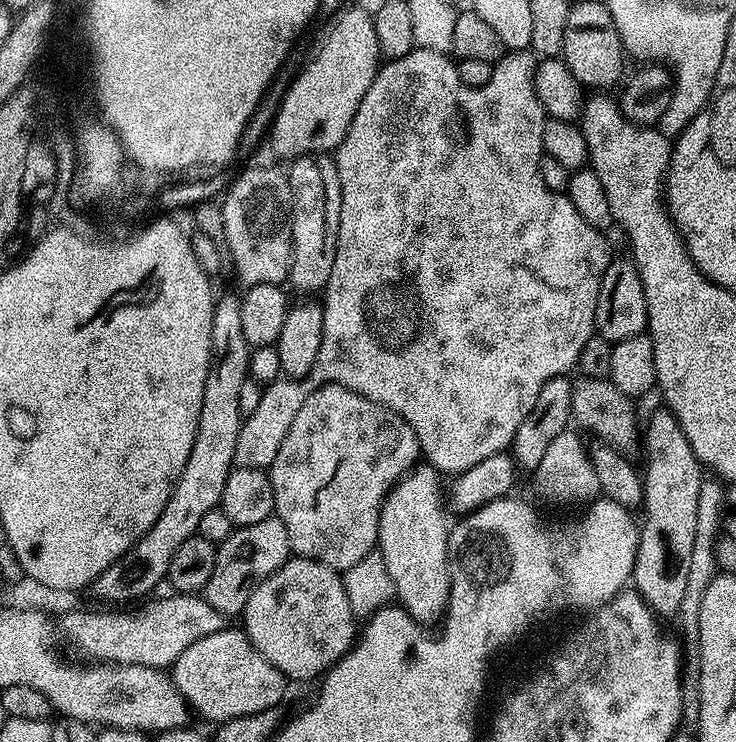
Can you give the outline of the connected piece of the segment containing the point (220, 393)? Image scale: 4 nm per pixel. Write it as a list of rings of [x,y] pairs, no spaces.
[[[234,295],[224,296],[215,301],[212,310],[212,361],[206,374],[206,390],[202,390],[202,414],[198,418],[198,434],[194,438],[194,446],[190,450],[190,458],[186,458],[186,466],[162,510],[158,514],[158,522],[146,530],[146,534],[129,550],[114,566],[107,568],[99,578],[90,586],[90,592],[93,592],[100,600],[109,600],[112,606],[128,606],[131,600],[135,602],[143,601],[151,597],[152,592],[161,583],[165,583],[170,562],[174,559],[174,553],[186,538],[197,535],[198,522],[202,522],[202,517],[206,510],[217,507],[222,498],[222,490],[226,486],[226,478],[232,472],[234,467],[232,459],[234,458],[234,445],[238,443],[238,430],[242,423],[240,407],[238,406],[238,397],[242,390],[242,382],[250,379],[248,375],[248,357],[250,355],[250,346],[246,342],[246,334],[242,334],[242,314],[240,313],[240,301]]]

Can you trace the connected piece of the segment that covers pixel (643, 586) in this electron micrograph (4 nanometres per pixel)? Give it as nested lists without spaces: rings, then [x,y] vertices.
[[[667,410],[654,413],[649,418],[648,425],[643,425],[642,452],[648,455],[648,465],[642,468],[644,520],[642,516],[642,523],[639,525],[640,541],[636,547],[631,583],[657,617],[675,617],[686,594],[686,577],[690,575],[690,554],[694,554],[694,534],[698,526],[698,490],[702,490],[705,477],[702,475],[700,460],[694,454],[690,442],[686,442],[686,434],[682,434],[682,426],[678,426],[674,414]]]

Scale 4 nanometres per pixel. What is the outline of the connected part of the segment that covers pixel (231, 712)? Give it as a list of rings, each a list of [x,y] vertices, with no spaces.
[[[226,626],[214,634],[206,634],[206,638],[198,638],[194,646],[182,650],[182,654],[172,664],[170,675],[174,686],[178,686],[182,698],[188,703],[189,709],[195,715],[197,712],[204,720],[212,720],[213,725],[226,722],[230,718],[258,714],[267,708],[276,708],[284,696],[284,684],[286,685],[286,677],[274,665],[266,662],[262,654],[258,654],[255,646],[248,641],[248,635],[239,627],[232,626]]]

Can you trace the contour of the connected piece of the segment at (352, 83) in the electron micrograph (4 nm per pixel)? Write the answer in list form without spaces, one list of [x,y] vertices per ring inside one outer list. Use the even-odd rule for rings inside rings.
[[[364,8],[346,9],[329,30],[316,57],[291,81],[270,129],[272,148],[285,162],[298,156],[335,153],[346,138],[350,122],[354,122],[354,114],[358,114],[358,106],[382,63],[372,18],[373,13]]]

